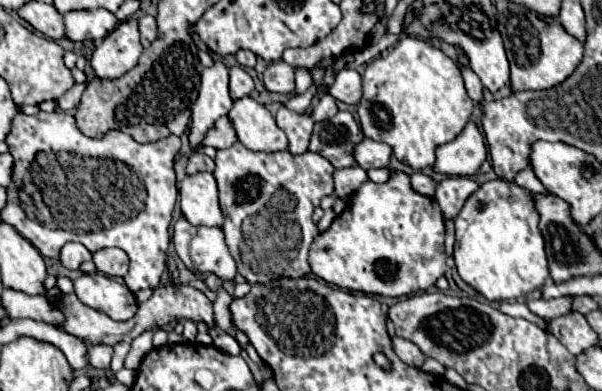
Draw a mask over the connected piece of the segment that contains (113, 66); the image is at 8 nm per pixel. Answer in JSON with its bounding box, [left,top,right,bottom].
[91,19,143,79]

